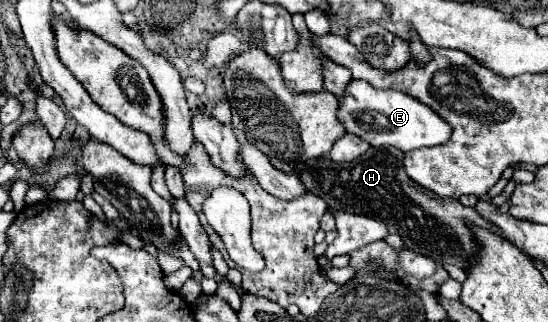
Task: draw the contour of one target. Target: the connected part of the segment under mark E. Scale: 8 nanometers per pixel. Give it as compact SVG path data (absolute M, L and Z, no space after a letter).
M354 80L348 86L348 96L342 96L338 116L344 122L346 132L360 136L372 146L394 146L402 152L440 146L452 136L452 126L442 120L432 108L426 108L426 104L422 104L420 100L400 90L378 90L360 80Z

